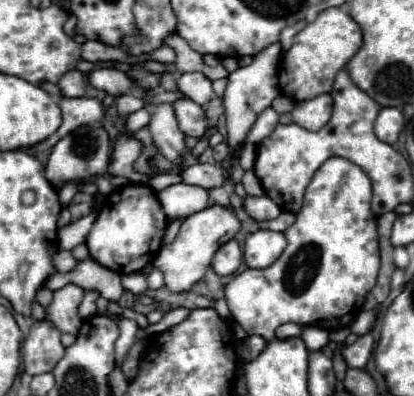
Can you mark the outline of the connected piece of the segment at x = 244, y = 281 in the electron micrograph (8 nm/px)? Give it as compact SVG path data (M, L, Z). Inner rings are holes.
M333 156L313 176L305 190L303 206L295 214L295 222L285 230L287 248L275 264L265 270L243 270L225 286L225 300L231 318L241 324L247 334L259 334L267 342L275 336L277 326L299 322L305 326L325 328L329 332L345 328L361 312L365 296L377 282L379 272L379 234L377 216L371 210L371 180L351 160Z

